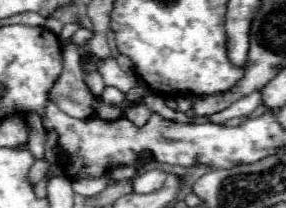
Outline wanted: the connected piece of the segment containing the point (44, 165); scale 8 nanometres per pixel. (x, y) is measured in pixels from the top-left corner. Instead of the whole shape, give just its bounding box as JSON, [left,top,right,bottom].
[29,158,49,184]

